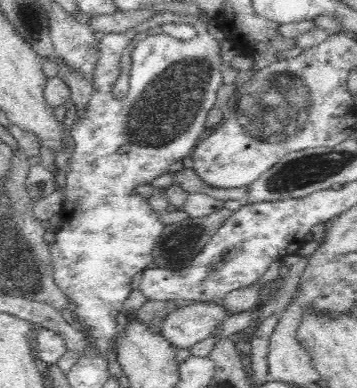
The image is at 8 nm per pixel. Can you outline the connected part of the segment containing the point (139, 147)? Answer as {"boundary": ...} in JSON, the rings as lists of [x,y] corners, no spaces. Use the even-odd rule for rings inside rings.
{"boundary":[[[197,17],[193,18],[191,26],[196,30],[196,36],[193,40],[189,42],[182,42],[181,40],[176,40],[171,36],[160,33],[159,31],[154,31],[150,33],[149,36],[143,38],[133,50],[131,50],[131,70],[129,73],[130,81],[127,94],[123,98],[117,99],[113,96],[111,80],[115,78],[113,72],[117,68],[117,58],[119,58],[119,50],[121,48],[121,42],[127,40],[127,34],[107,34],[103,37],[101,41],[98,42],[99,47],[99,60],[97,60],[97,66],[95,66],[95,72],[93,72],[93,94],[87,102],[87,108],[83,110],[81,114],[82,119],[79,119],[77,115],[75,121],[73,122],[70,130],[71,136],[73,136],[74,151],[72,156],[68,159],[68,164],[66,166],[66,190],[65,198],[63,202],[63,208],[59,213],[61,219],[61,227],[57,230],[57,238],[55,238],[54,244],[49,244],[50,246],[50,260],[53,268],[53,279],[57,284],[57,287],[64,293],[64,296],[70,302],[70,309],[73,312],[73,316],[77,321],[77,326],[81,328],[83,332],[89,331],[89,335],[95,337],[97,344],[107,346],[110,342],[115,342],[117,335],[119,334],[119,323],[121,322],[121,312],[123,303],[129,297],[133,289],[133,284],[139,277],[141,273],[147,270],[147,266],[151,264],[153,248],[156,247],[156,243],[161,238],[161,233],[165,228],[164,224],[159,220],[158,213],[151,208],[149,201],[143,196],[139,196],[136,193],[137,186],[143,186],[152,180],[155,180],[158,176],[163,176],[163,174],[169,172],[169,166],[174,162],[179,162],[183,160],[186,156],[192,154],[193,149],[197,146],[197,143],[204,137],[206,134],[206,118],[208,112],[213,108],[214,102],[216,101],[216,94],[219,90],[219,87],[222,85],[221,77],[221,56],[220,56],[220,42],[215,40],[209,30],[207,29],[207,24],[201,23]],[[120,146],[127,146],[127,153],[123,155],[119,154]]]}

